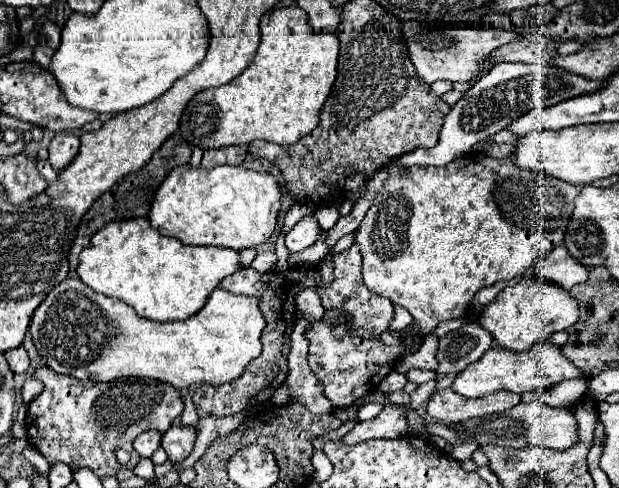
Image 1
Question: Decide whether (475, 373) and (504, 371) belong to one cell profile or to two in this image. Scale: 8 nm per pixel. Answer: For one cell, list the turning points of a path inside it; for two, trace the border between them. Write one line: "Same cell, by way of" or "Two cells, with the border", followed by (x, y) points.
Same cell, by way of (490, 373)

